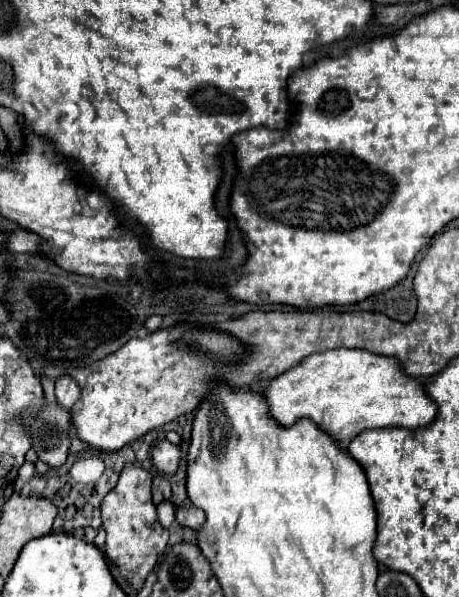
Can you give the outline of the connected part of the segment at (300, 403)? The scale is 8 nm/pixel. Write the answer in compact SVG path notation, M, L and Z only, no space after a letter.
M333 349L309 355L297 367L271 379L261 395L269 405L269 415L279 425L291 427L299 419L311 419L335 439L339 449L345 449L365 429L417 429L429 425L437 415L437 405L425 395L421 381L405 375L397 359L361 349Z

